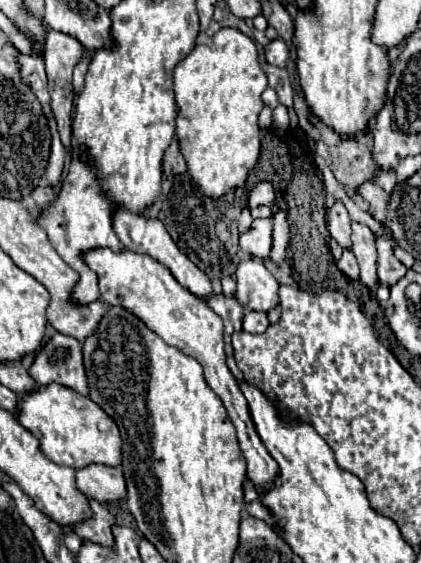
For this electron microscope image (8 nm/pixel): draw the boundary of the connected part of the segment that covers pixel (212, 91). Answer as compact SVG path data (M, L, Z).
M233 27L219 29L209 43L197 45L183 61L177 63L173 71L175 83L175 103L177 103L177 139L187 161L187 169L193 181L211 197L221 197L227 189L241 187L247 173L259 159L259 113L264 107L261 93L267 87L267 77L259 65L259 53L255 41Z

